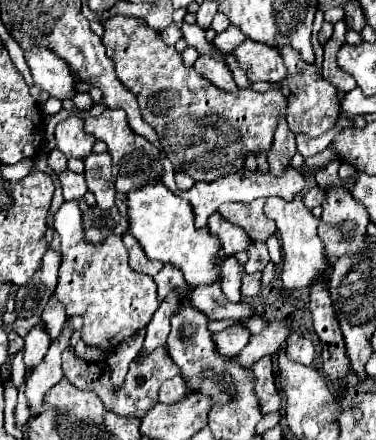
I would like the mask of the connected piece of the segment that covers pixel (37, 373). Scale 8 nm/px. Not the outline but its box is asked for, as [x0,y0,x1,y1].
[26,320,74,412]

